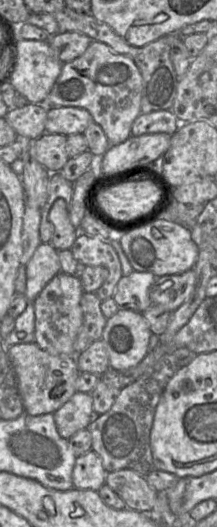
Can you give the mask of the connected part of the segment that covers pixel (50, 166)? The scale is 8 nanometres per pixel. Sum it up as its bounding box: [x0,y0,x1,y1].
[33,132,70,172]

